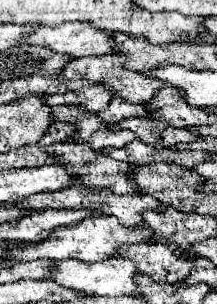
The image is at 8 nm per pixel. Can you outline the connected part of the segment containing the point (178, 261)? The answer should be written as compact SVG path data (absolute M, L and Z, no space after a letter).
M153 242L129 244L125 248L119 248L117 254L133 260L137 264L137 270L149 274L155 282L169 282L169 284L185 280L185 276L189 276L195 264L195 260L177 254L175 244L153 244Z

